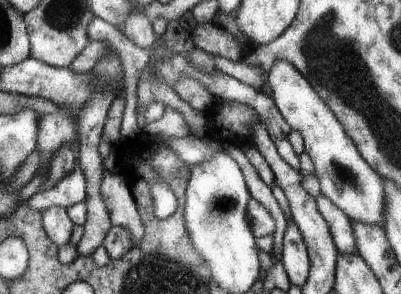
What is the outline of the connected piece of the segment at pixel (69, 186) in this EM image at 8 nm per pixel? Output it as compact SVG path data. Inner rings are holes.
M78 165L52 188L34 193L23 203L27 209L41 211L49 206L69 207L85 199L85 184Z

